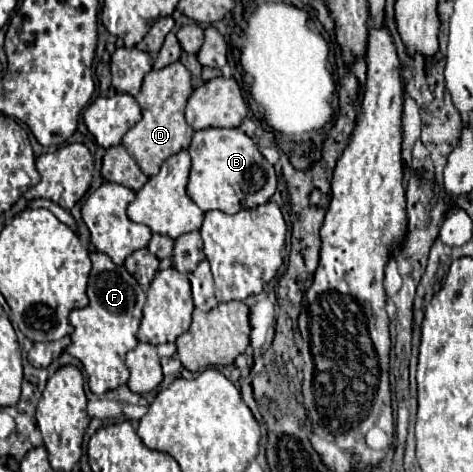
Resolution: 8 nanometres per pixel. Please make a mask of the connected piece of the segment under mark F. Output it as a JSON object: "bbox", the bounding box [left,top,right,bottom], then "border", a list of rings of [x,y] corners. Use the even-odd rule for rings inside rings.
{"bbox":[65,253,145,395],"border":[[[91,253],[91,261],[93,269],[87,285],[89,305],[71,311],[69,321],[75,331],[71,335],[71,345],[65,351],[83,363],[89,379],[89,389],[95,395],[103,395],[125,385],[129,379],[123,357],[137,345],[135,335],[141,323],[145,293],[125,267],[117,267],[107,255]]]}

